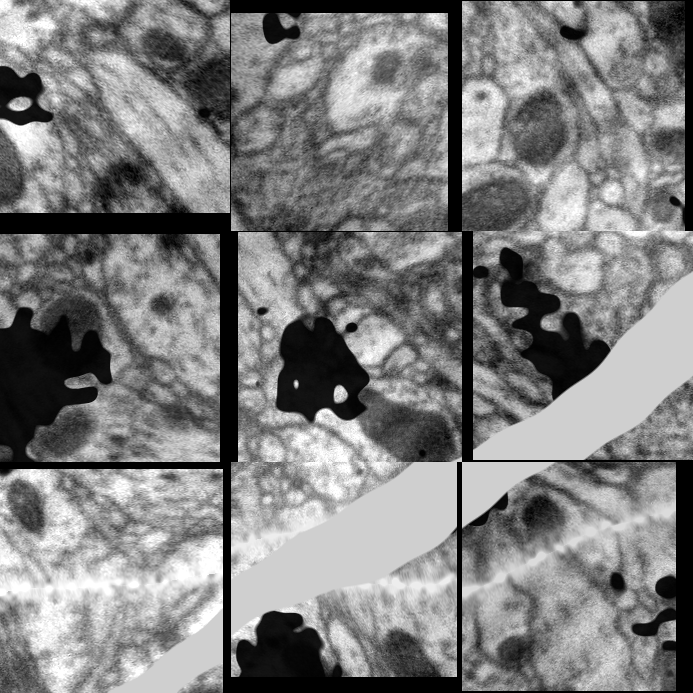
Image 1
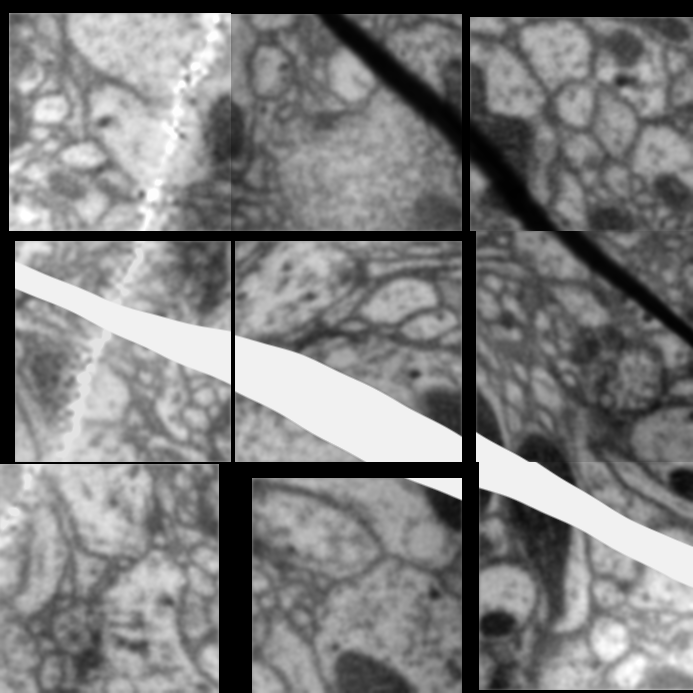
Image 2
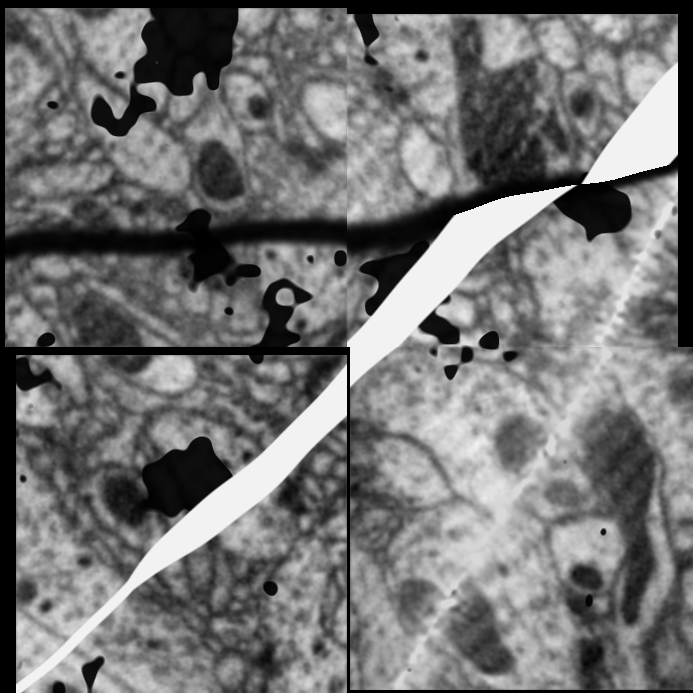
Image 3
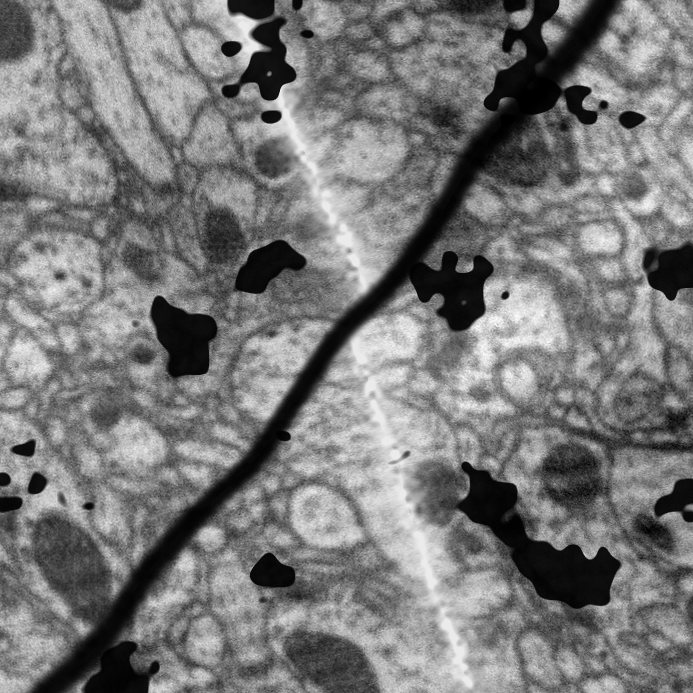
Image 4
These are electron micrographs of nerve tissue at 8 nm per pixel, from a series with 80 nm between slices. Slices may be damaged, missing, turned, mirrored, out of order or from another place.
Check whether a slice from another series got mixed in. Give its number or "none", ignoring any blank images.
none

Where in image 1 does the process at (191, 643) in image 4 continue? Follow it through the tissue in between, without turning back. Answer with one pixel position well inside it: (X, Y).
(353, 662)

